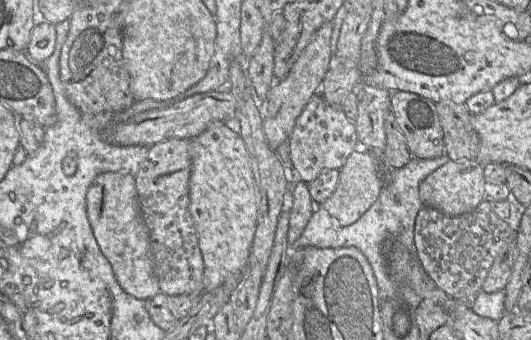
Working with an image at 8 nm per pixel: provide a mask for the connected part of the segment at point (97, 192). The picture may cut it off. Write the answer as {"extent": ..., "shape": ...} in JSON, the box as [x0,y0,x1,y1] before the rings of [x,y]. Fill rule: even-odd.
{"extent":[86,172,160,301],"shape":[[[106,172],[98,175],[86,194],[86,213],[99,248],[109,261],[117,282],[128,294],[148,301],[160,292],[157,277],[153,271],[148,230],[142,219],[135,176],[122,172]]]}

